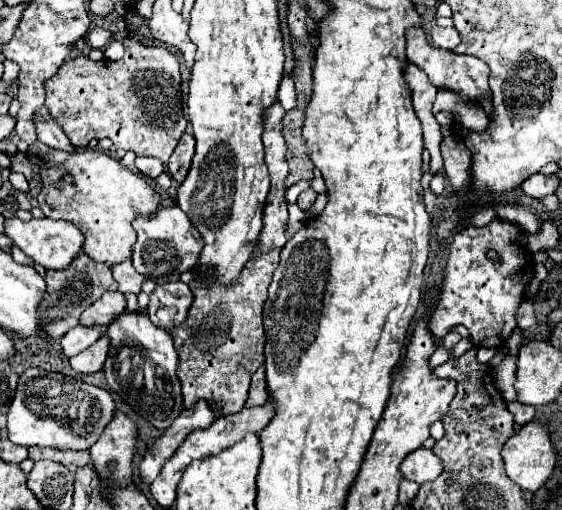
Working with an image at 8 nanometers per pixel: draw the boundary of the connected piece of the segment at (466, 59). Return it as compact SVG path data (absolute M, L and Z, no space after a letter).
M422 28L408 30L406 56L408 56L408 62L412 62L420 70L424 70L428 80L438 90L452 90L452 92L456 92L458 96L462 96L462 98L466 98L470 102L480 102L482 96L490 96L488 66L484 62L480 62L478 58L474 58L474 56L464 56L464 54L456 54L452 50L440 50L440 48L430 46Z

